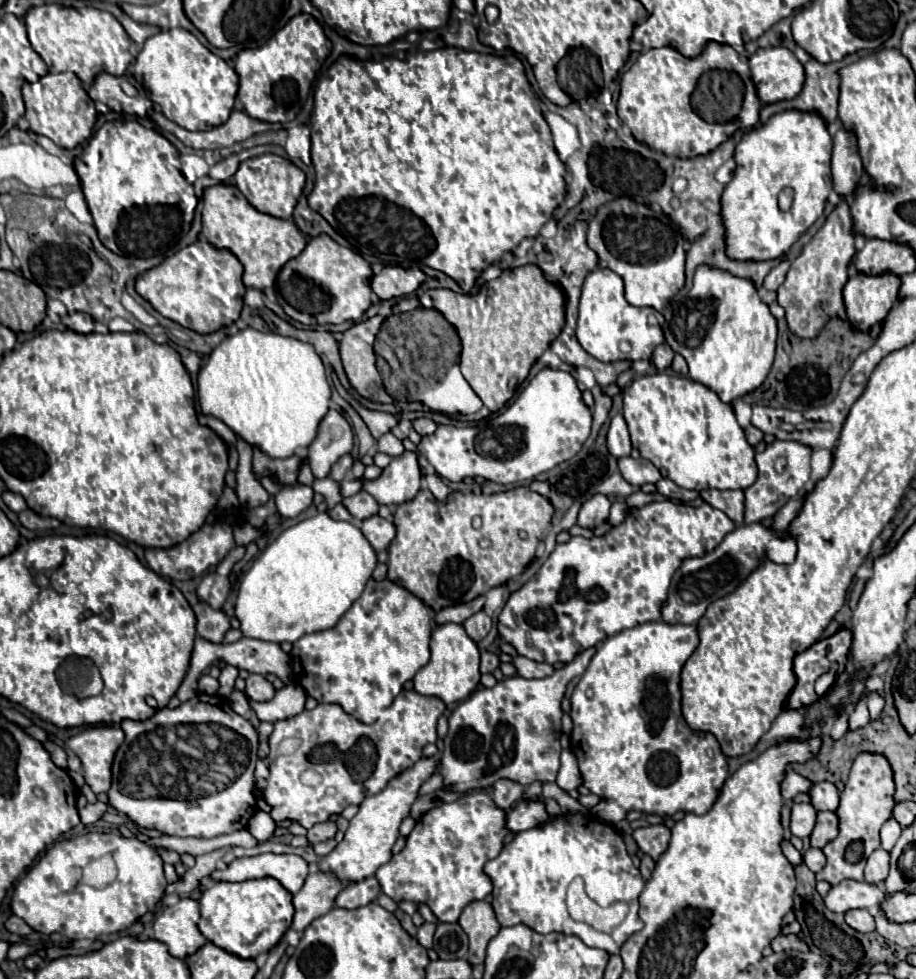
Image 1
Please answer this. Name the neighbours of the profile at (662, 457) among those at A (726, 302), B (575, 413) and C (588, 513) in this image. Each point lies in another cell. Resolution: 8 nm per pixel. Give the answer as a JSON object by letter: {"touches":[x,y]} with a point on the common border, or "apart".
{"A":{"touches":[709,388]},"B":"apart","C":"apart"}

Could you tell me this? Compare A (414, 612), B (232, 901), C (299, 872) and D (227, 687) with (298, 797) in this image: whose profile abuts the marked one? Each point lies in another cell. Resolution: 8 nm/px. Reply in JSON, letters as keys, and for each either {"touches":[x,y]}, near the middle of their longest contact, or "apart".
{"A":{"touches":[354,716]},"B":"apart","C":"apart","D":"apart"}

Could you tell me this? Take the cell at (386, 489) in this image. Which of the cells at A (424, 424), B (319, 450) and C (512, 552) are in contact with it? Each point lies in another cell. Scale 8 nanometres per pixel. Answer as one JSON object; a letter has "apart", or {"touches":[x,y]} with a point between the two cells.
{"A":"apart","B":"apart","C":{"touches":[410,498]}}

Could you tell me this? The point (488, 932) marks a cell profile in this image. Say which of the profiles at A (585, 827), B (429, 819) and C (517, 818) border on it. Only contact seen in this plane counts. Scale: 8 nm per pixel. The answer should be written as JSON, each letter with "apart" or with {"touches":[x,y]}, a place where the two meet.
{"A":{"touches":[495,915]},"B":{"touches":[467,905]},"C":"apart"}

